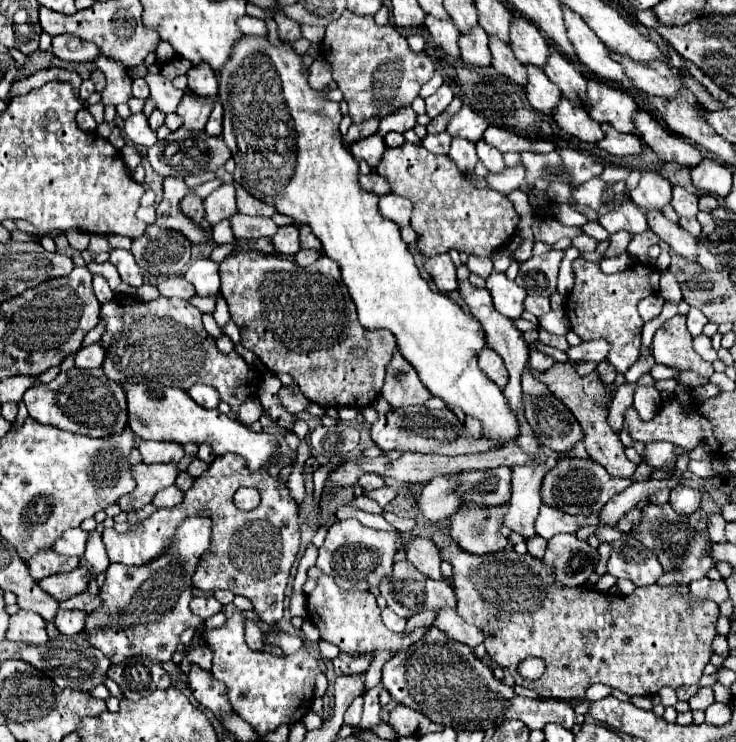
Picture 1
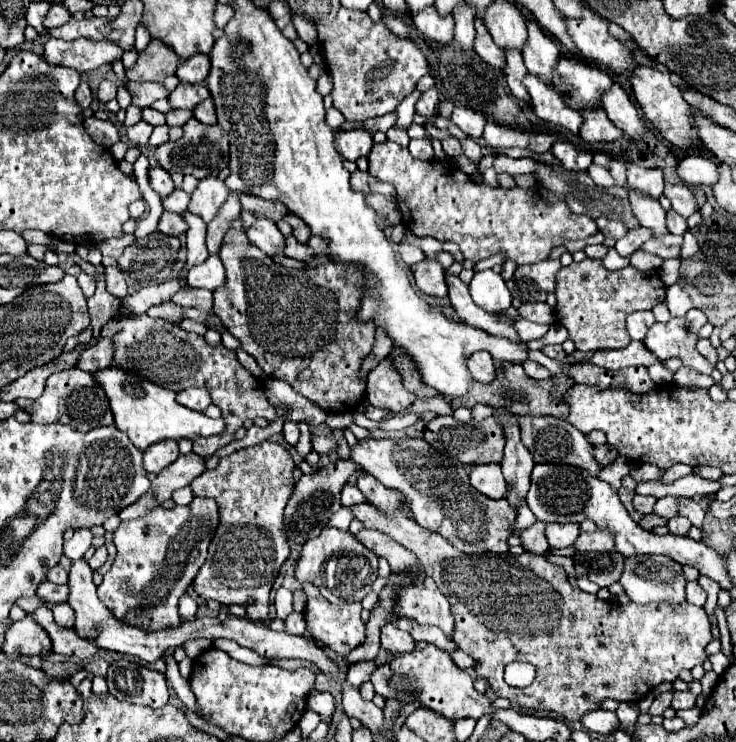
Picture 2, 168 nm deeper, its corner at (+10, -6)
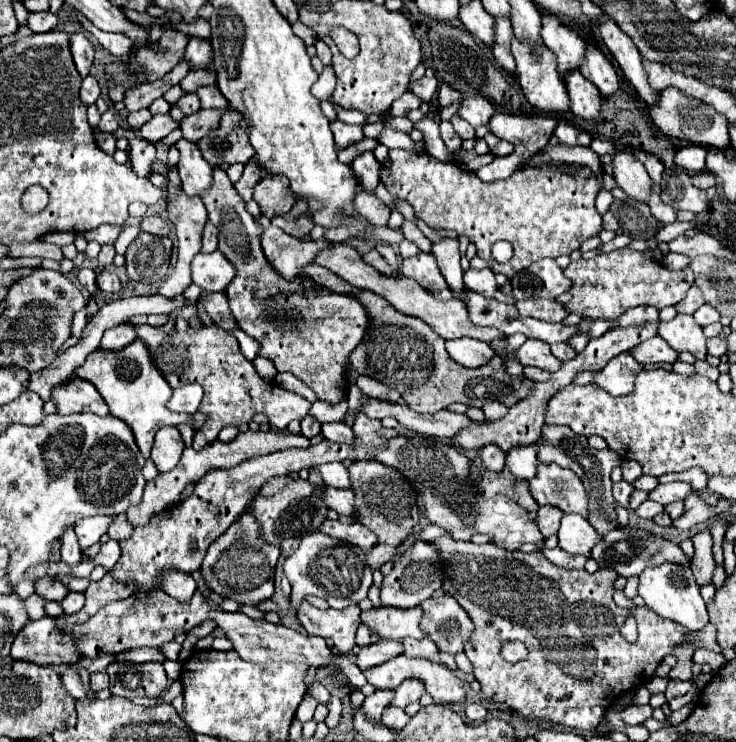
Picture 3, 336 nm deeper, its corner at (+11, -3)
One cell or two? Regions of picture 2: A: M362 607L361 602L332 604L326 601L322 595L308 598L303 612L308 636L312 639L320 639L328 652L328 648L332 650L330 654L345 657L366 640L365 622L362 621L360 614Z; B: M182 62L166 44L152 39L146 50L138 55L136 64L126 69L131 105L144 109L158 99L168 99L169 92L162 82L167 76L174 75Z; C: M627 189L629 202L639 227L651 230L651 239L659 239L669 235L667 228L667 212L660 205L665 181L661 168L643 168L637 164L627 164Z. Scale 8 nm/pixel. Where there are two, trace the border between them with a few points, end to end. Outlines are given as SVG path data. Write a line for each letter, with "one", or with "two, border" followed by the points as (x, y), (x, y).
A: one
B: two, border (127, 81), (153, 81), (161, 83)
C: two, border (629, 190), (634, 189), (658, 200)

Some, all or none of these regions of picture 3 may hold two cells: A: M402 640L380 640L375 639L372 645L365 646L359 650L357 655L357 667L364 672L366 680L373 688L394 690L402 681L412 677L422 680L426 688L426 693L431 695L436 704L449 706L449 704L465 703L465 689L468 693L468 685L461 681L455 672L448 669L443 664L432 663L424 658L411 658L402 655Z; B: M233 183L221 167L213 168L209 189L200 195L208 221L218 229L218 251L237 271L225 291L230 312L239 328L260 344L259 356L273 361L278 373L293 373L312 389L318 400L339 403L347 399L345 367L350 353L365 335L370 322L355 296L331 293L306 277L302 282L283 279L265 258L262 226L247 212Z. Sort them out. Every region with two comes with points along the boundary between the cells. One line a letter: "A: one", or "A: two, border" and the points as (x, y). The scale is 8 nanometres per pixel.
A: two, border (401, 655), (399, 654), (363, 671)
B: one

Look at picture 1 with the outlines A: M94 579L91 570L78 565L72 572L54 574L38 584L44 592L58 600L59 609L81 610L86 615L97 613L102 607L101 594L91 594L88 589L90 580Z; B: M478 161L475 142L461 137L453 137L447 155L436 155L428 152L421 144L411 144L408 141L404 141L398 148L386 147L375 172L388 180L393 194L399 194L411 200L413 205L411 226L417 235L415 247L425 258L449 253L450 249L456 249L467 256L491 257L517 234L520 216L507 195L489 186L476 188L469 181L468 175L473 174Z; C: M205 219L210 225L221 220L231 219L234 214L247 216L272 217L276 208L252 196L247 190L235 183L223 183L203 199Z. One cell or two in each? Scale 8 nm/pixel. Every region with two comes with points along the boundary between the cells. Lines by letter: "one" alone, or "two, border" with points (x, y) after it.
A: two, border (86, 589), (72, 595), (58, 602)
B: two, border (447, 154), (456, 166), (467, 176)
C: two, border (236, 184), (234, 186), (236, 190), (237, 212)

